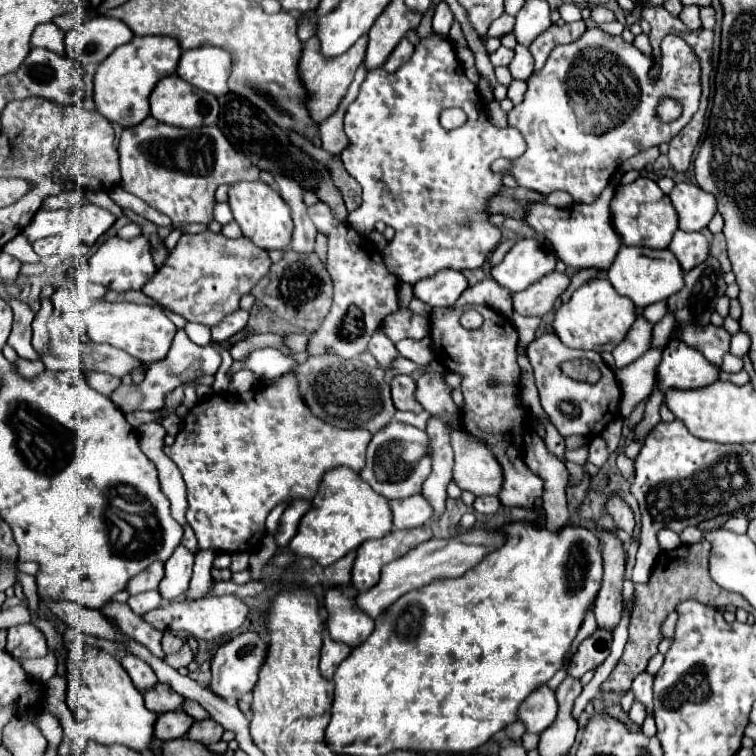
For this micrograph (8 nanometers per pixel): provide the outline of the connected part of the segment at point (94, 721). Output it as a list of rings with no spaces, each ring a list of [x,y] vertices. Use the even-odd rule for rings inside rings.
[[[73,644],[67,656],[67,668],[67,704],[77,724],[85,728],[91,740],[105,746],[123,744],[135,752],[151,750],[157,716],[145,708],[143,694],[133,688],[133,682],[129,680],[129,674],[123,670],[119,660],[107,652],[83,648],[83,644]]]

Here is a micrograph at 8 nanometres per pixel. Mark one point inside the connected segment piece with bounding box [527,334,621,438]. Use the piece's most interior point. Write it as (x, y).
(574, 407)

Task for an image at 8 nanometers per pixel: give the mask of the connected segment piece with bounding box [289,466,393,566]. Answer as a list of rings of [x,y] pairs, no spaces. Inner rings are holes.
[[[337,466],[325,472],[321,488],[313,500],[313,508],[301,518],[299,530],[289,542],[289,550],[297,556],[313,558],[321,566],[329,566],[355,550],[369,538],[383,538],[393,528],[389,500],[379,496],[357,472],[347,466]]]

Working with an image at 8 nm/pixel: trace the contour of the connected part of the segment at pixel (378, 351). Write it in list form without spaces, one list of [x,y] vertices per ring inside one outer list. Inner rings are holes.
[[[379,328],[371,342],[369,342],[369,352],[379,360],[381,368],[387,368],[391,364],[391,360],[397,356],[397,350],[395,350],[395,344],[387,338],[387,334]]]

